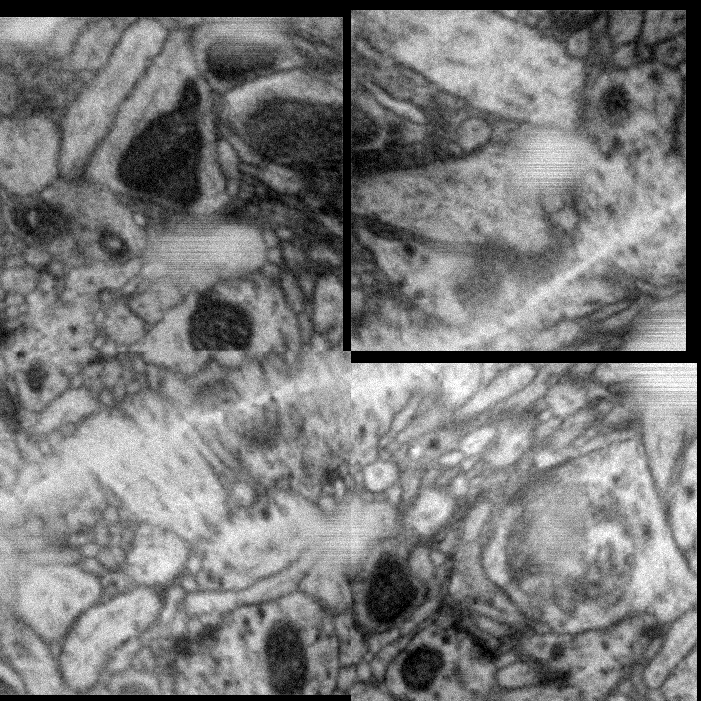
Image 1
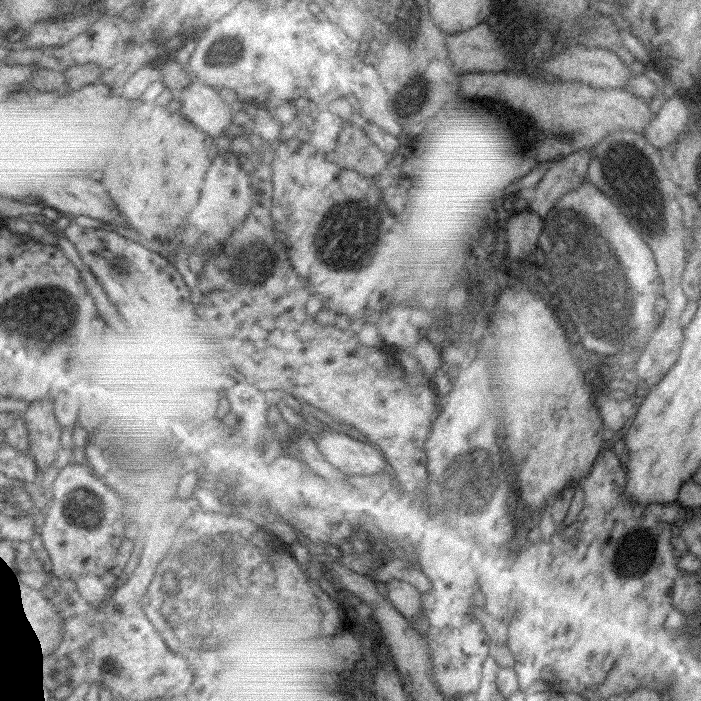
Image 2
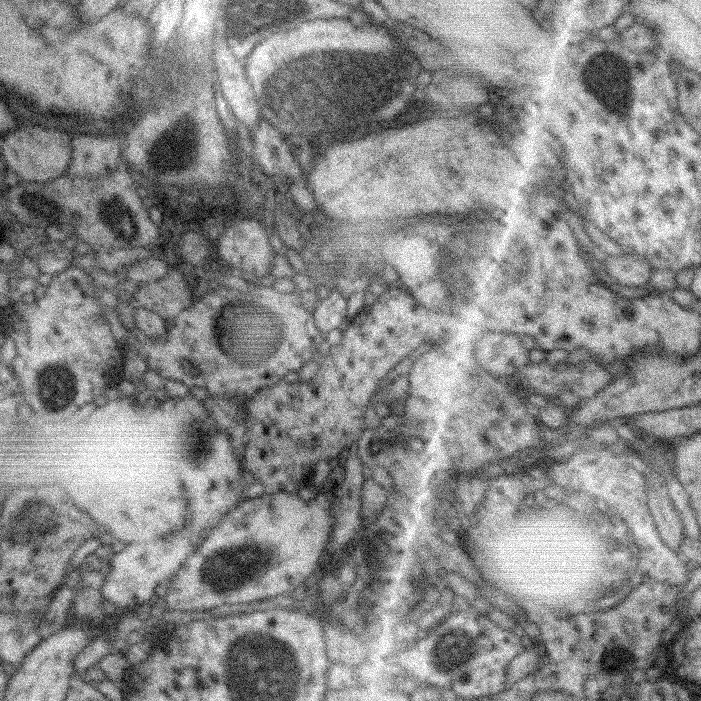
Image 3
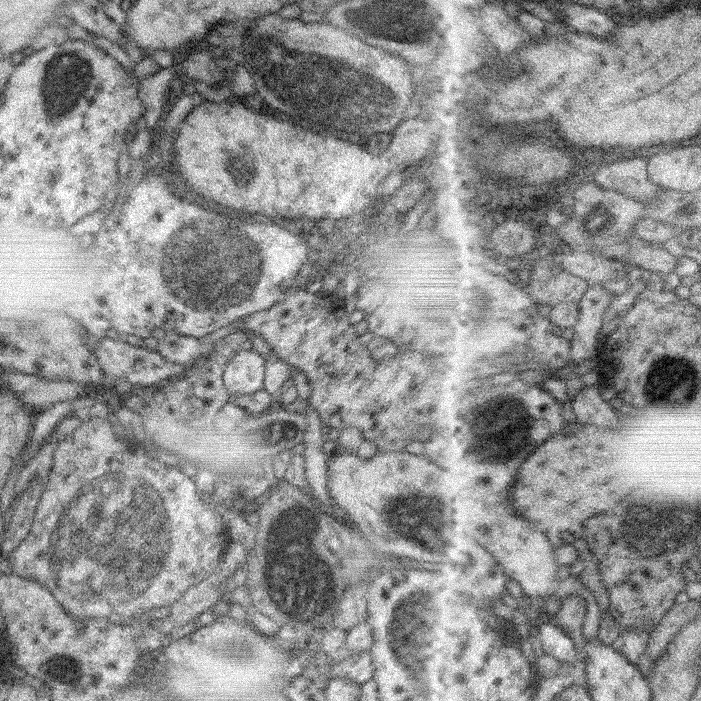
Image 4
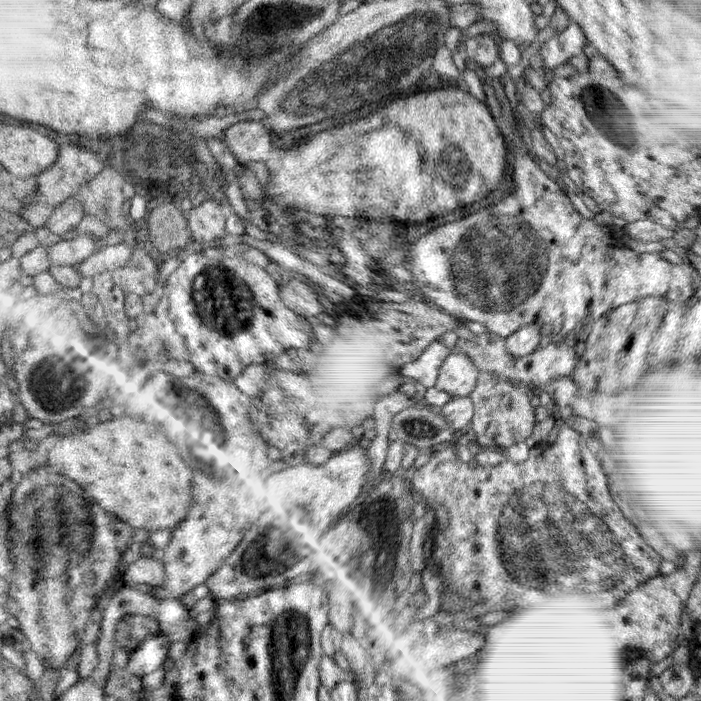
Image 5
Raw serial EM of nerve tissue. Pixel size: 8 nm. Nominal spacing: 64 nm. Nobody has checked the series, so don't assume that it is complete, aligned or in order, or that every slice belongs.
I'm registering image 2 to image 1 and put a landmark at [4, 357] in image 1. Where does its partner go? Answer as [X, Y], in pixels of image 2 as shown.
[233, 12]

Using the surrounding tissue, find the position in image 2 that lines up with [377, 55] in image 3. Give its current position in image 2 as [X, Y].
[642, 325]

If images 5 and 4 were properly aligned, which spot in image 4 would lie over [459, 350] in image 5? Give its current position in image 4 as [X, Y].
[245, 352]

